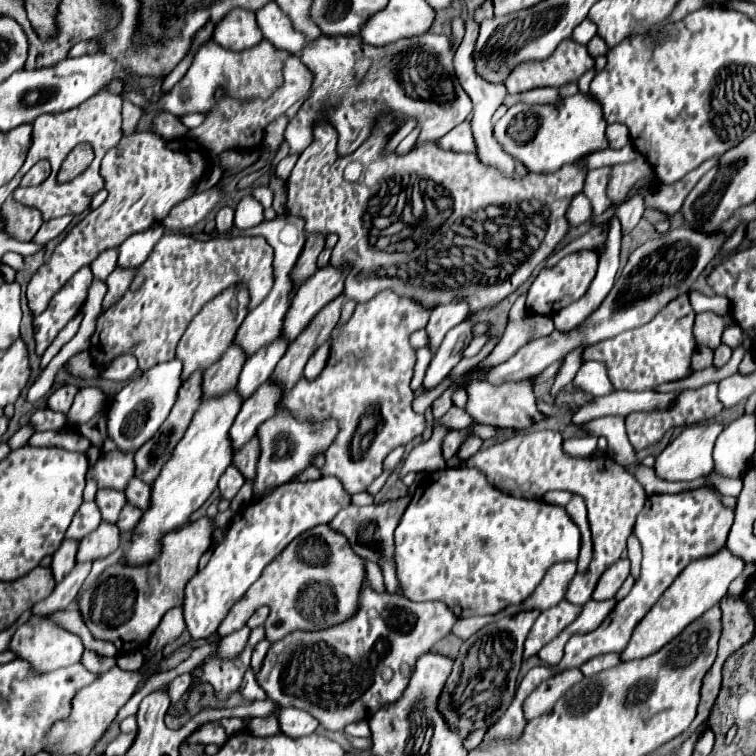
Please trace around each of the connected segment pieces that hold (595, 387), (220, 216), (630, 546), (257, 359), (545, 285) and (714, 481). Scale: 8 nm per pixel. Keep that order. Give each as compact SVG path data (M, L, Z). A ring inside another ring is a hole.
M589 361L583 364L575 376L575 384L593 396L607 396L615 392L610 380L607 380L607 369L603 362Z
M225 206L225 208L221 208L219 212L217 212L217 216L215 216L215 228L217 228L217 232L219 234L223 234L223 232L227 232L227 230L231 230L233 228L233 208L229 208L229 206Z
M631 534L627 539L627 555L631 562L631 576L639 580L639 570L641 570L641 544L635 534Z
M279 336L277 340L273 340L271 344L263 346L255 356L249 356L243 372L239 376L237 382L237 390L243 398L249 398L263 382L267 382L277 366L277 362L283 358L285 350L287 350L287 338Z
M581 250L581 252L575 252L575 254L565 256L551 270L545 270L543 268L541 274L535 278L535 282L529 288L529 294L527 294L527 310L533 310L535 314L553 316L561 308L565 308L571 302L577 302L579 298L583 298L587 294L593 278L595 278L597 260L599 260L599 256L593 250Z
M711 472L705 478L699 478L699 488L701 486L713 486L715 490L719 490L723 496L739 496L743 488L742 478L725 478L719 476L717 472Z

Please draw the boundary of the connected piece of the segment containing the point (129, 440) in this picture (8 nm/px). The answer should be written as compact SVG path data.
M173 358L171 362L155 364L155 368L149 368L147 372L141 372L139 376L131 378L121 392L117 392L111 408L109 408L109 422L107 428L111 430L113 442L119 450L135 452L141 448L165 422L167 414L171 412L181 380L181 360Z

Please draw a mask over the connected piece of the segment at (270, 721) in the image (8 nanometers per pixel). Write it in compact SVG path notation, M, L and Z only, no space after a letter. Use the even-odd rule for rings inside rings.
M253 718L249 730L255 736L273 736L279 732L279 724L275 718Z

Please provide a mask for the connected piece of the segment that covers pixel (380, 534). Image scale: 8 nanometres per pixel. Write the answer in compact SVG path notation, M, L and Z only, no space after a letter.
M401 498L401 500L393 500L393 502L383 502L383 504L371 504L371 506L347 506L343 508L329 524L331 530L343 534L349 542L351 542L351 548L355 550L357 556L361 556L363 560L371 560L371 562L377 562L383 570L383 578L385 578L385 588L387 592L399 592L399 586L397 586L397 576L395 576L395 564L393 564L393 532L405 512L409 504L409 498Z

